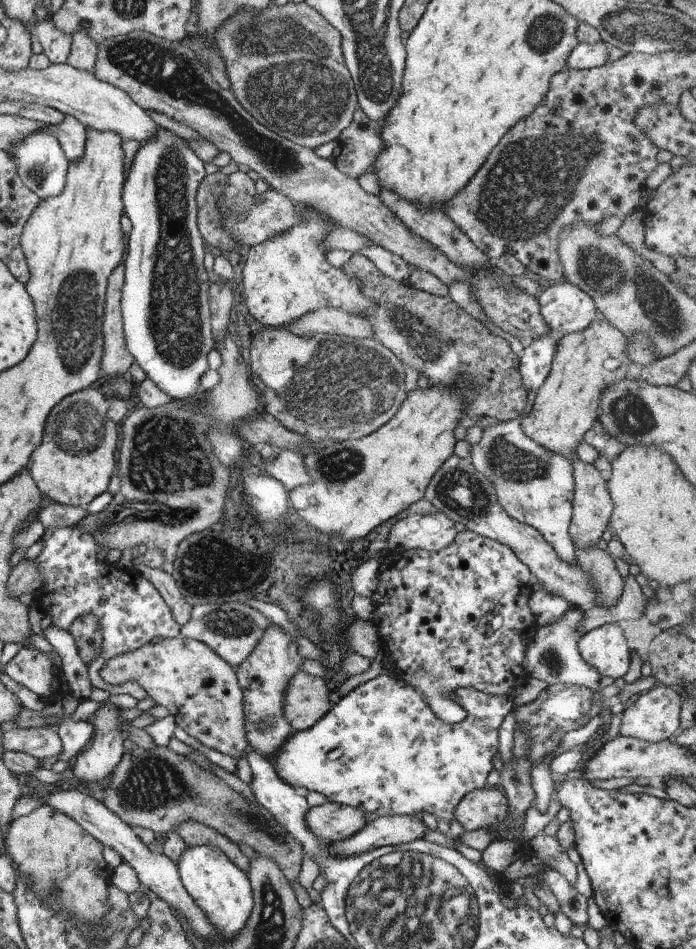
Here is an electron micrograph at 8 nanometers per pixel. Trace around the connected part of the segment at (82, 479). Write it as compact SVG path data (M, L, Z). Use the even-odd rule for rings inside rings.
M99 385L79 390L55 404L45 421L39 446L33 450L28 460L31 476L40 494L54 503L67 506L84 507L99 494L107 491L111 476L115 475L115 448L117 448L117 425L107 418L108 399Z

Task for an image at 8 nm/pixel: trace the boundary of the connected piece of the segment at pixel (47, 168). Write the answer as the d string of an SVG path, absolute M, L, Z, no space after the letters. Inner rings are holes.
M43 128L23 136L19 144L11 146L7 152L15 162L15 172L21 182L30 188L40 199L57 196L63 190L68 160L57 142L56 134Z

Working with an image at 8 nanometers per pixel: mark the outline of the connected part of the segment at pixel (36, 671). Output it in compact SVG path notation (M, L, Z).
M21 647L6 663L4 672L20 687L34 692L43 700L49 700L58 698L60 694L51 684L54 675L51 670L53 670L53 666L59 667L60 664L61 660L55 652L47 656L39 647L35 649Z

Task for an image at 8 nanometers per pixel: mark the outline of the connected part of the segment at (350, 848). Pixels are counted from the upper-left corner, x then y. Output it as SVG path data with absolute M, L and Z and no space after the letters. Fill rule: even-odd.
M385 815L365 823L363 830L355 832L347 840L329 843L327 852L359 854L375 848L400 845L423 838L427 828L421 818L409 815Z

